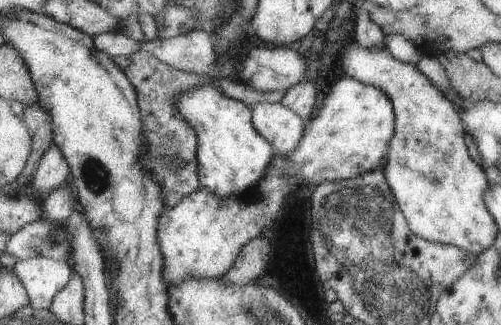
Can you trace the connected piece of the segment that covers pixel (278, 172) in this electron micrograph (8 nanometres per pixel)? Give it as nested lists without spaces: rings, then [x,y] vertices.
[[[347,76],[340,79],[326,95],[322,106],[312,112],[311,117],[307,119],[303,138],[300,139],[297,149],[284,156],[274,155],[271,159],[271,164],[260,179],[254,197],[248,200],[236,200],[235,196],[220,198],[208,192],[206,188],[200,188],[176,203],[176,206],[164,209],[158,219],[158,245],[163,257],[163,280],[167,286],[176,286],[189,278],[219,279],[229,271],[243,247],[253,238],[260,236],[262,229],[268,229],[284,197],[295,189],[301,180],[306,179],[318,185],[322,182],[361,177],[373,170],[382,170],[387,163],[389,143],[394,132],[394,105],[381,88],[358,82]]]

